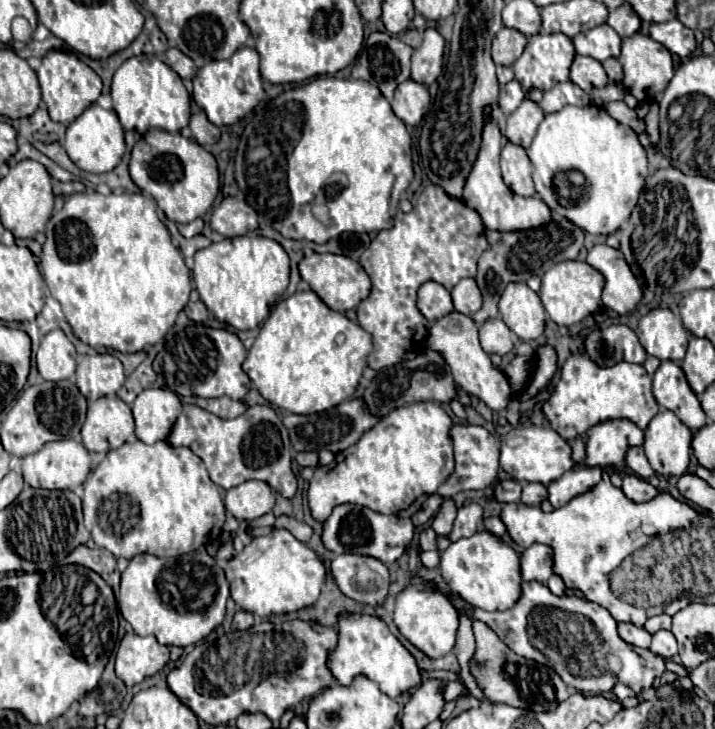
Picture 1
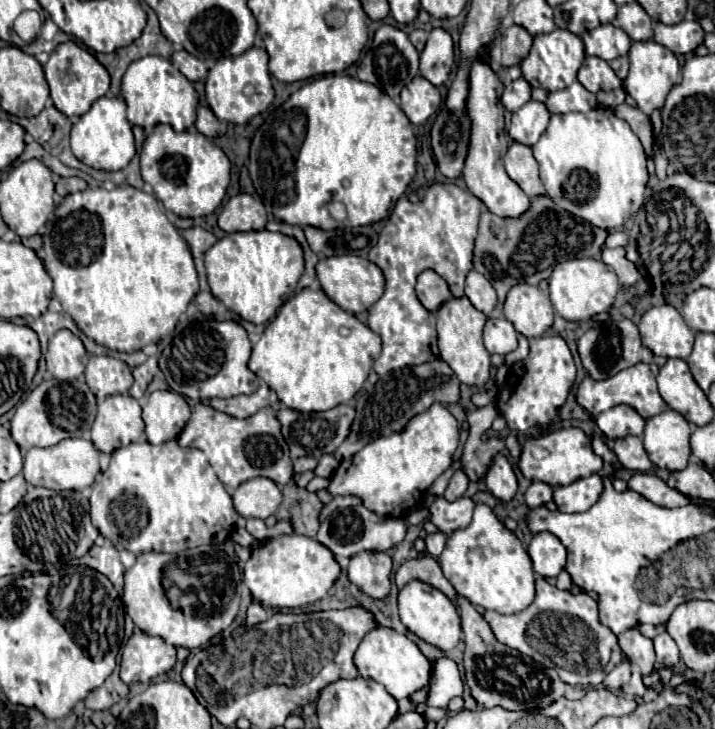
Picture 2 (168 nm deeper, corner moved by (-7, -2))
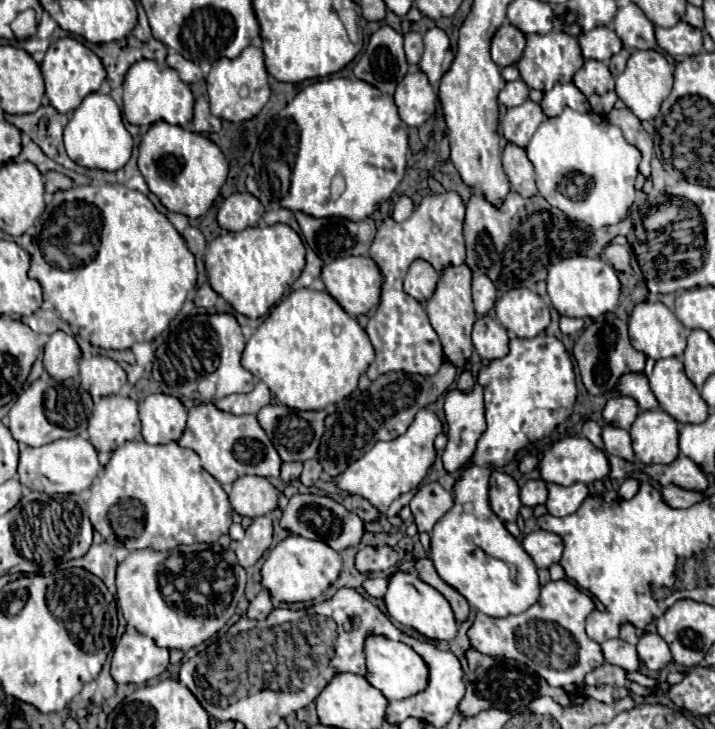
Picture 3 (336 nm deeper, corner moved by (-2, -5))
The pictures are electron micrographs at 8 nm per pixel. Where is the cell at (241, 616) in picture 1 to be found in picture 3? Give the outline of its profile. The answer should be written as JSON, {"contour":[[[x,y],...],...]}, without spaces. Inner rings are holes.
{"contour":[[[262,590],[252,602],[250,602],[250,608],[248,608],[248,618],[250,620],[266,620],[266,616],[272,612],[272,600],[270,600],[270,594],[268,590]]]}

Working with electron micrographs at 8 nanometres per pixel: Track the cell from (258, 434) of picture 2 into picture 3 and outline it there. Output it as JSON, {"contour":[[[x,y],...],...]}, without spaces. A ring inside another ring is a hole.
{"contour":[[[212,402],[198,404],[188,410],[188,424],[184,436],[178,440],[182,448],[194,450],[208,474],[212,474],[220,484],[232,484],[236,478],[246,474],[256,474],[264,478],[278,478],[282,460],[272,446],[266,430],[260,426],[256,416],[234,416],[216,410]]]}

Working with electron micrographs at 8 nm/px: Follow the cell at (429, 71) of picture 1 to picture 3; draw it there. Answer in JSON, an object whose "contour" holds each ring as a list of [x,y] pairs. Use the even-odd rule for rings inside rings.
{"contour":[[[430,28],[424,34],[424,54],[418,62],[420,70],[428,76],[432,86],[436,88],[440,78],[450,70],[454,54],[450,50],[450,40],[444,30]]]}

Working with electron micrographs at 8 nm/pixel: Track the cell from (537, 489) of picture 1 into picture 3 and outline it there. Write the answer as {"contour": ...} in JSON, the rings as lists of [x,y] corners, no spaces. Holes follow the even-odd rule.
{"contour":[[[528,480],[522,490],[520,490],[520,500],[524,506],[538,506],[538,504],[544,504],[546,502],[546,496],[548,496],[548,488],[546,488],[546,482],[544,480]]]}

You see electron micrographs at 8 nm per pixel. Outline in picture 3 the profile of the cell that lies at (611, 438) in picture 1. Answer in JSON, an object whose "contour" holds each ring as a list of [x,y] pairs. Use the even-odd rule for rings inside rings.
{"contour":[[[610,398],[608,404],[604,406],[604,412],[602,412],[606,424],[612,424],[612,426],[618,426],[618,428],[624,428],[628,430],[632,426],[632,422],[636,420],[638,416],[638,406],[636,406],[636,400],[632,398]]]}

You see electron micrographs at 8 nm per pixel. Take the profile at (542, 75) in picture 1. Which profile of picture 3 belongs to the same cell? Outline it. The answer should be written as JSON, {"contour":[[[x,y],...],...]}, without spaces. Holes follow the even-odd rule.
{"contour":[[[550,32],[550,34],[528,34],[524,56],[516,64],[520,70],[520,78],[534,90],[548,92],[556,82],[572,82],[572,76],[584,64],[578,40],[564,32]]]}

